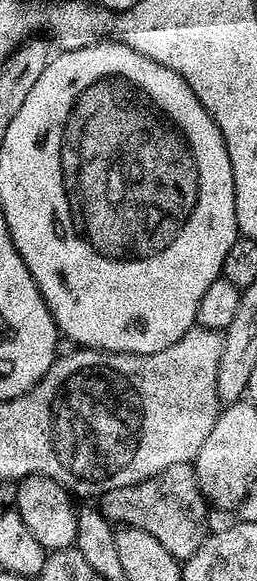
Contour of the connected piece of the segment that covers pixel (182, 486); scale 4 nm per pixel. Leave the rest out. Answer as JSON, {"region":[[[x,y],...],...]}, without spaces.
{"region":[[[193,463],[173,464],[168,466],[168,470],[164,470],[139,484],[107,490],[107,492],[102,493],[100,503],[102,503],[100,511],[106,519],[118,526],[144,530],[145,533],[152,534],[152,538],[156,538],[156,542],[160,542],[160,546],[164,546],[164,550],[168,550],[168,554],[172,554],[180,562],[184,562],[192,554],[196,554],[196,550],[200,550],[200,546],[208,535],[208,527],[206,528],[208,501],[202,495],[198,485]]]}

